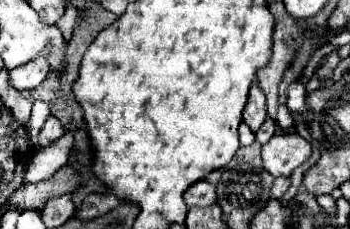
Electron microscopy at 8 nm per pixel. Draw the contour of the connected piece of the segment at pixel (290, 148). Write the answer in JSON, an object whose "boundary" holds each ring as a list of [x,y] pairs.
{"boundary":[[[274,134],[268,144],[262,146],[264,168],[270,174],[290,176],[300,164],[304,164],[312,156],[312,142],[302,138],[300,134]]]}

